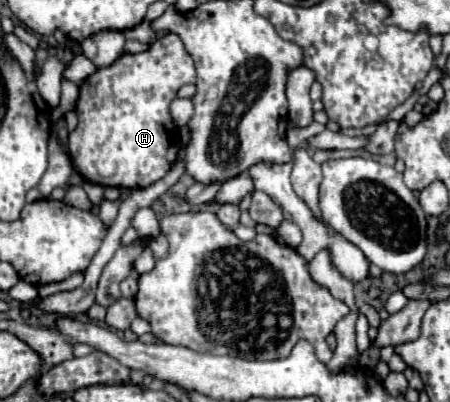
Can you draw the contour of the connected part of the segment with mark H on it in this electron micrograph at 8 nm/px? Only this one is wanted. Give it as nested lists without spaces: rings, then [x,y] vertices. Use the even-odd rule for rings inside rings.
[[[167,33],[163,37],[159,37],[147,51],[143,53],[125,53],[121,55],[115,63],[111,63],[109,67],[101,67],[97,69],[93,75],[89,75],[81,87],[79,87],[79,99],[77,99],[77,105],[75,105],[75,113],[77,113],[77,127],[75,131],[71,131],[69,135],[69,159],[73,163],[73,169],[85,179],[85,181],[91,181],[91,183],[97,183],[97,185],[103,185],[103,187],[119,187],[119,189],[143,189],[143,187],[149,187],[153,185],[155,181],[159,181],[169,169],[171,165],[175,163],[177,159],[177,151],[179,151],[179,145],[181,145],[181,139],[177,135],[177,127],[169,115],[169,103],[177,97],[177,91],[181,85],[187,85],[187,83],[193,83],[195,81],[195,65],[193,65],[193,59],[189,57],[185,45],[181,43],[181,39],[175,35],[175,33]]]

